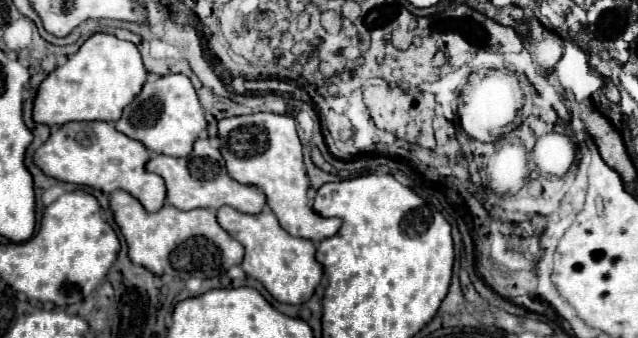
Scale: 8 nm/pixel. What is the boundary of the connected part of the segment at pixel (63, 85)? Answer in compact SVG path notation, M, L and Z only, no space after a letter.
M93 34L75 56L71 56L63 66L59 66L55 72L51 72L43 84L39 86L35 104L33 104L33 118L35 122L53 126L53 124L65 124L71 120L105 120L105 122L117 122L121 118L121 112L125 106L133 102L133 98L141 92L147 70L143 66L139 48L133 42L119 40L111 34Z

